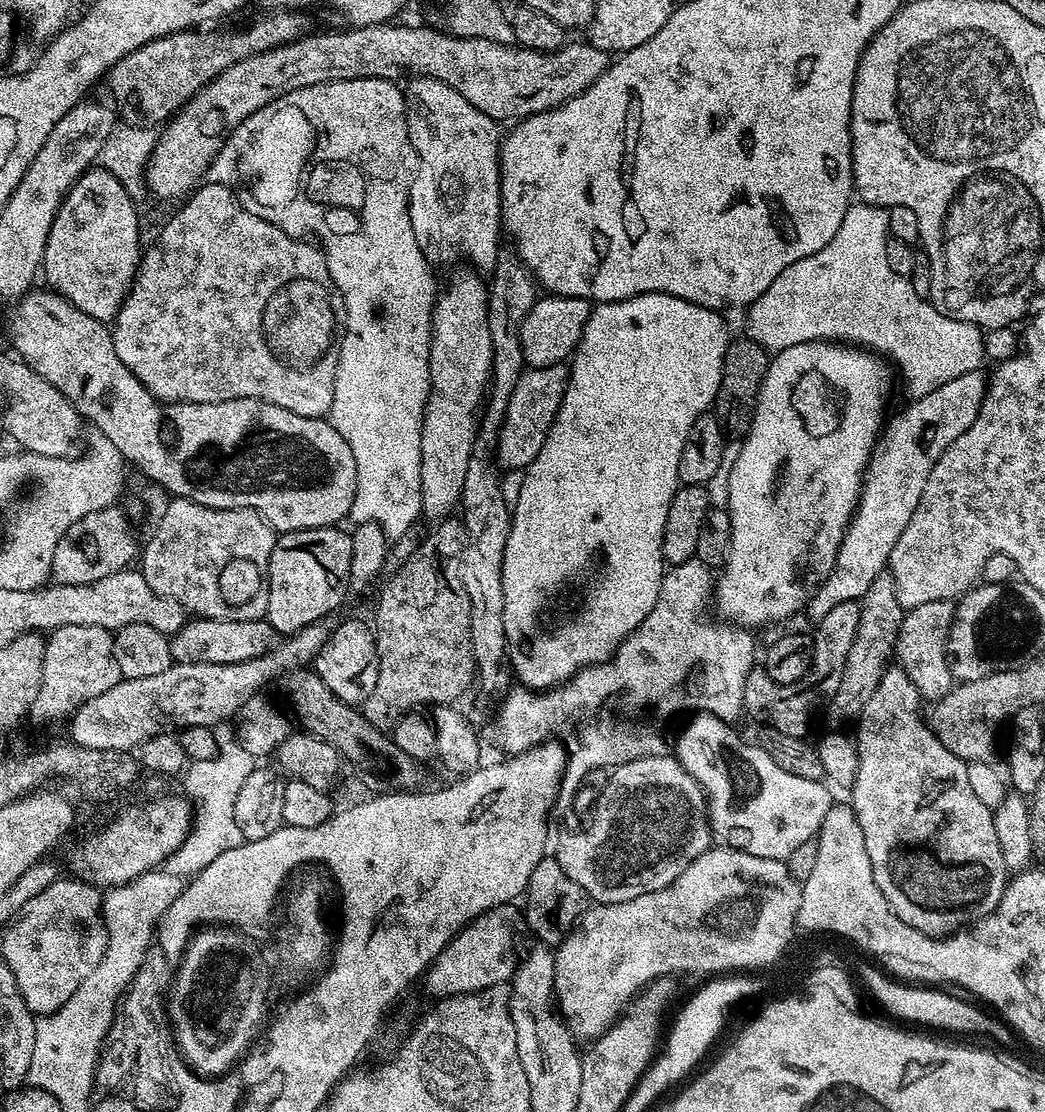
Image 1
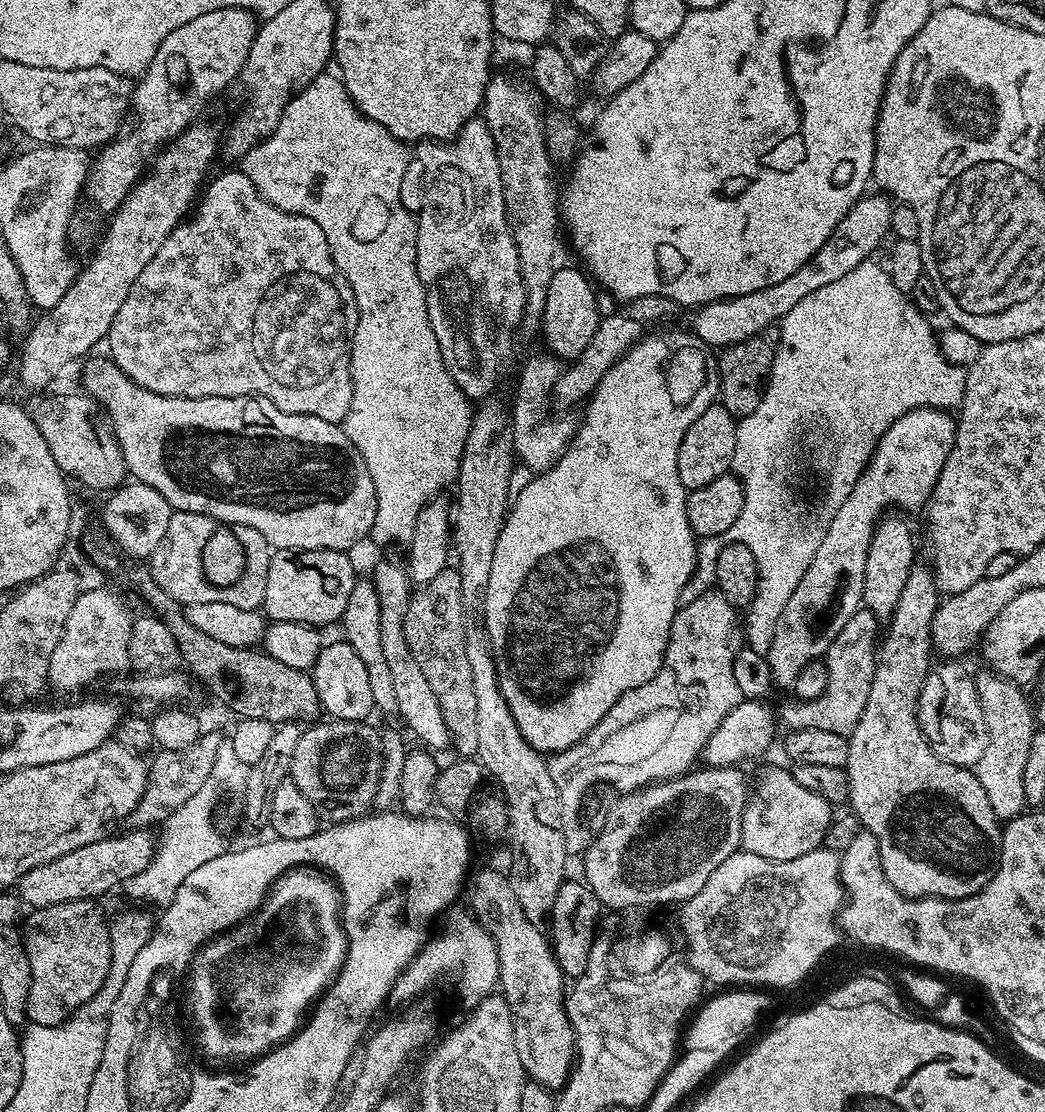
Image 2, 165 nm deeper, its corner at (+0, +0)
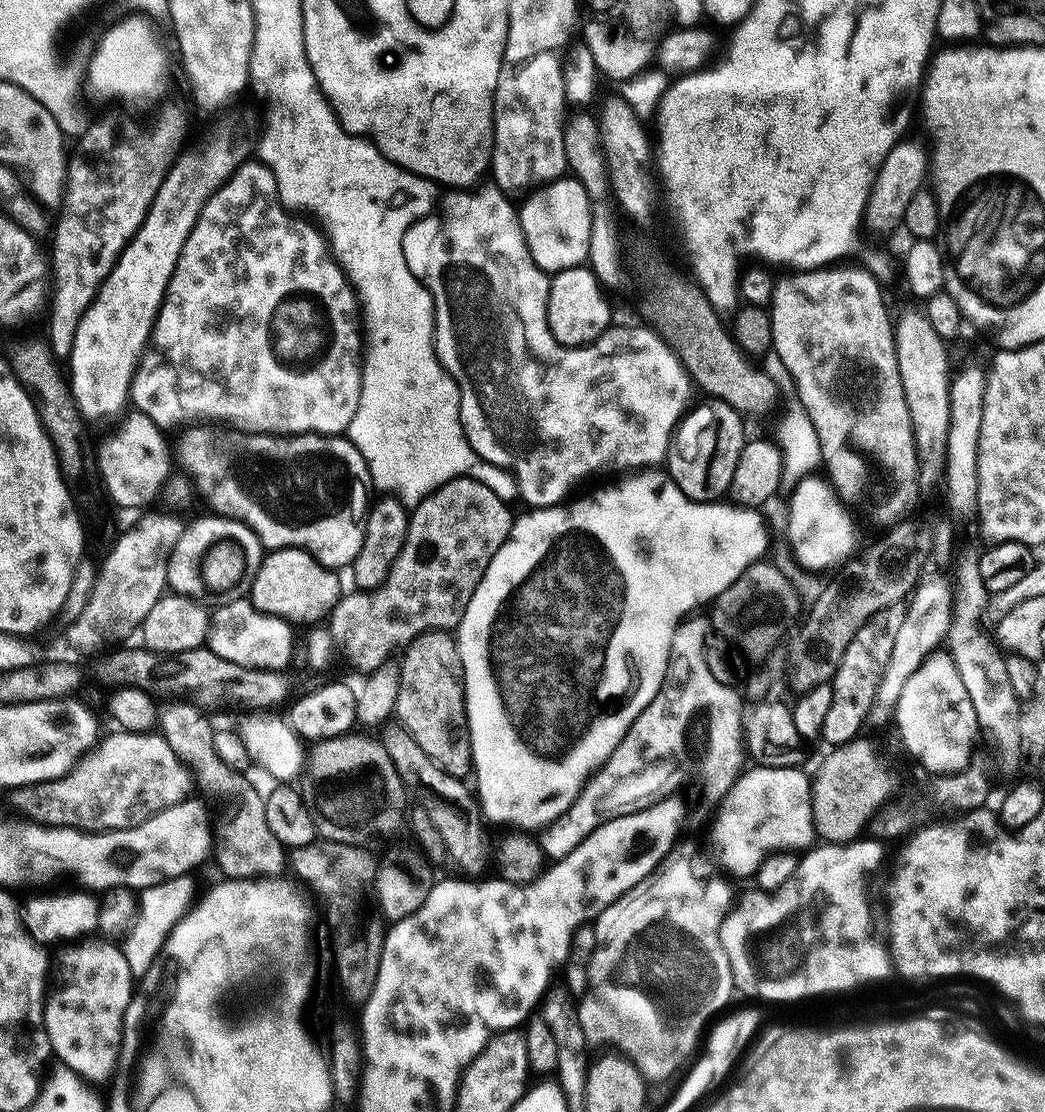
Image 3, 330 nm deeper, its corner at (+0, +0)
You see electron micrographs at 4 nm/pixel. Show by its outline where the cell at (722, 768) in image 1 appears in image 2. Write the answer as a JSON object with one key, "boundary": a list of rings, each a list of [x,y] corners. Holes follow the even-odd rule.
{"boundary":[[[787,767],[762,769],[760,777],[756,780],[756,800],[750,800],[743,805],[738,816],[740,843],[743,851],[753,852],[767,860],[789,860],[802,858],[802,854],[810,854],[814,849],[821,847],[823,836],[834,819],[833,805],[818,798],[818,794],[810,794],[806,786],[798,786],[798,782],[794,782],[791,771]]]}

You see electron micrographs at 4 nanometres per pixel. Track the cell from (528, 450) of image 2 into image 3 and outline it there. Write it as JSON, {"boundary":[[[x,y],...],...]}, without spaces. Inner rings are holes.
{"boundary":[[[492,182],[445,191],[438,204],[440,228],[444,231],[444,236],[438,237],[428,248],[428,257],[424,260],[424,272],[422,271],[422,283],[432,296],[432,311],[436,314],[434,329],[436,357],[440,360],[440,365],[454,378],[460,391],[460,421],[470,446],[483,460],[499,468],[505,468],[516,477],[521,501],[525,500],[532,508],[550,508],[553,504],[561,503],[569,495],[567,492],[579,480],[584,480],[587,476],[602,471],[603,468],[642,470],[647,466],[663,465],[668,454],[668,445],[672,442],[672,433],[675,432],[676,425],[680,423],[689,407],[690,379],[684,363],[673,352],[668,341],[648,326],[609,327],[607,332],[600,335],[598,346],[568,348],[558,343],[548,325],[549,273],[543,272],[534,262],[534,258],[530,258],[530,250],[522,234],[517,205],[515,203],[512,205],[508,200],[511,199]]]}

